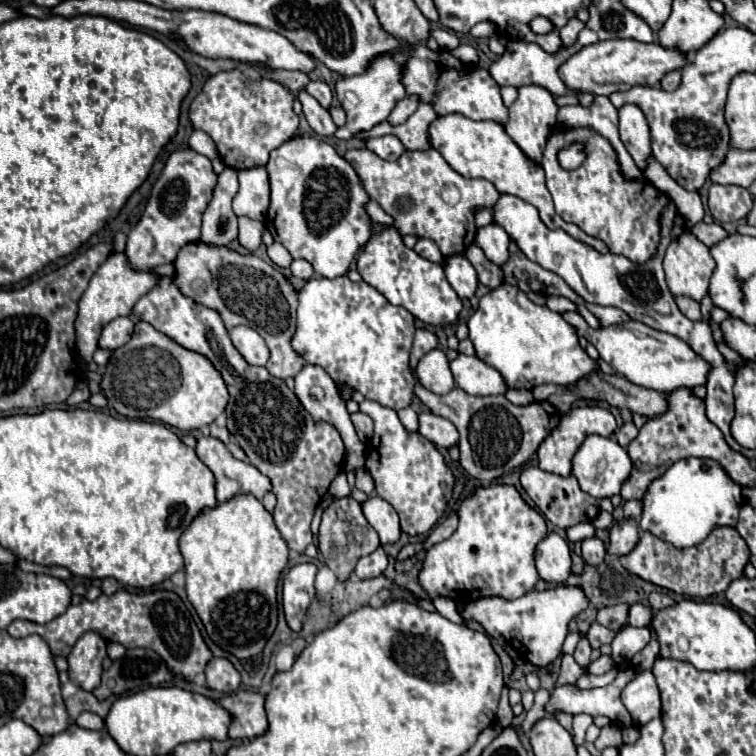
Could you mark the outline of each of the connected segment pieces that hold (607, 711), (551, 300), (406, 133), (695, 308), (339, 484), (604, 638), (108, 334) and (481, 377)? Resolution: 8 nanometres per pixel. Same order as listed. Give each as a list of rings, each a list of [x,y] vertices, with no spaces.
[[[626,665],[610,685],[600,687],[600,689],[582,691],[576,685],[556,687],[554,693],[550,695],[550,701],[546,703],[546,713],[554,715],[562,711],[568,715],[578,715],[578,713],[588,713],[592,717],[606,715],[620,729],[628,729],[634,723],[632,723],[630,713],[620,701],[620,693],[626,687],[626,683],[634,679],[634,675],[636,675],[636,669]]]
[[[548,297],[546,299],[546,305],[552,311],[556,311],[556,313],[568,313],[568,311],[574,311],[576,309],[576,305],[570,299],[566,299],[566,297]]]
[[[420,103],[416,113],[404,123],[404,125],[398,125],[398,127],[392,127],[390,123],[380,123],[376,125],[372,131],[368,133],[360,133],[358,137],[360,139],[368,139],[368,137],[380,137],[380,135],[396,135],[404,147],[408,151],[426,151],[430,149],[430,141],[428,141],[428,125],[436,119],[436,113],[432,109],[432,105],[426,105],[426,103]]]
[[[676,297],[676,305],[678,309],[692,321],[700,321],[702,315],[700,315],[700,305],[688,297]]]
[[[340,473],[340,475],[332,481],[332,485],[330,485],[330,493],[332,493],[336,499],[338,499],[338,497],[348,497],[350,491],[352,491],[352,487],[346,483],[346,473]]]
[[[594,621],[594,623],[590,625],[590,629],[586,631],[586,639],[588,639],[590,647],[598,649],[600,645],[610,643],[610,641],[614,639],[614,631],[610,631],[608,627],[604,627],[604,625],[600,625],[598,621]]]
[[[118,317],[118,319],[110,321],[110,323],[102,329],[98,347],[100,347],[100,349],[114,351],[114,349],[118,349],[120,345],[124,345],[124,343],[128,341],[128,337],[132,337],[132,331],[134,331],[132,319],[130,319],[130,317]]]
[[[458,353],[458,357],[450,361],[450,369],[454,375],[456,387],[464,389],[470,395],[506,393],[506,383],[502,375],[494,367],[488,367],[478,357],[468,357],[464,353]]]

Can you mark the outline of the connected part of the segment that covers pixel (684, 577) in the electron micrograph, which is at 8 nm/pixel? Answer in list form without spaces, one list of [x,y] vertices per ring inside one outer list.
[[[716,527],[704,543],[698,543],[688,549],[678,549],[652,533],[644,533],[632,553],[620,557],[620,563],[628,573],[638,575],[644,581],[650,581],[658,587],[670,589],[686,597],[712,597],[722,591],[736,579],[744,577],[744,565],[750,561],[748,547],[736,547],[736,529],[734,527]]]

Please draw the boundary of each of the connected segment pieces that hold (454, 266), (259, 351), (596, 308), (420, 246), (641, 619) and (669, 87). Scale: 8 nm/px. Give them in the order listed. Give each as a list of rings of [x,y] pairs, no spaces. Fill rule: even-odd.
[[[460,253],[460,255],[452,255],[452,257],[444,259],[442,267],[444,267],[446,279],[450,281],[452,289],[462,299],[470,299],[478,287],[478,275],[476,275],[476,269],[472,267],[472,263]]]
[[[234,327],[230,331],[230,339],[234,347],[240,351],[240,355],[250,363],[250,365],[266,365],[270,353],[264,343],[264,339],[250,327]]]
[[[590,303],[588,309],[590,309],[590,313],[594,313],[594,315],[598,317],[598,321],[600,321],[602,327],[620,325],[620,323],[626,323],[626,321],[630,319],[624,311],[620,311],[620,309],[616,309],[616,307],[602,307],[602,305],[592,305],[592,303]]]
[[[418,239],[418,243],[414,245],[414,251],[420,257],[424,257],[424,259],[428,259],[432,263],[440,263],[444,259],[442,253],[440,253],[440,249],[436,247],[436,243],[434,241],[428,241],[428,239]]]
[[[634,603],[630,607],[628,625],[632,625],[632,627],[648,627],[650,623],[652,623],[652,609],[642,605],[642,603]]]
[[[670,71],[670,73],[666,73],[666,75],[662,77],[660,85],[662,85],[664,91],[674,91],[674,89],[680,85],[680,71]]]

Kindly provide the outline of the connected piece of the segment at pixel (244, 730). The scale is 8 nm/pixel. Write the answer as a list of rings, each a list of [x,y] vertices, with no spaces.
[[[240,689],[222,697],[218,703],[230,711],[230,739],[256,739],[268,729],[268,717],[264,709],[266,697],[252,689]]]

